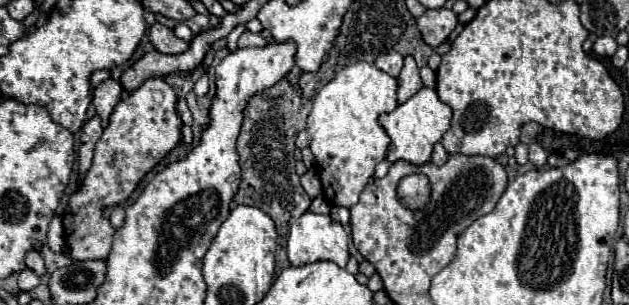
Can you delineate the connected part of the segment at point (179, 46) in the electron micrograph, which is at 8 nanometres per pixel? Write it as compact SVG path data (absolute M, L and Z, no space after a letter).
M153 23L153 25L149 27L149 39L151 39L151 43L153 43L153 47L155 47L157 51L169 53L169 55L183 53L183 51L189 47L187 41L177 39L175 33L173 33L169 27L161 25L161 23Z

